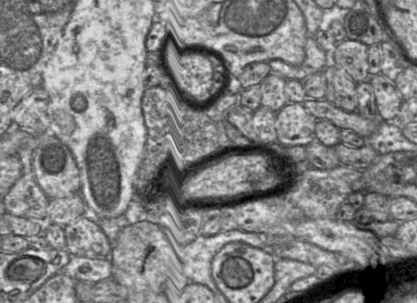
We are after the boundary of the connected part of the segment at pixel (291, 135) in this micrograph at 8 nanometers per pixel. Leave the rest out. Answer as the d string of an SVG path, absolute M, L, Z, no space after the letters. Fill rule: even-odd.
M288 102L276 112L277 142L283 146L306 146L313 142L317 120L302 103Z

